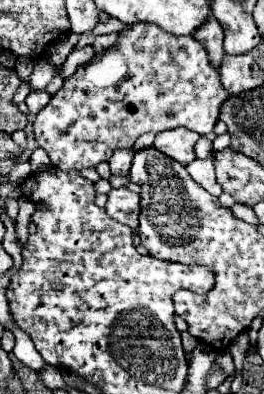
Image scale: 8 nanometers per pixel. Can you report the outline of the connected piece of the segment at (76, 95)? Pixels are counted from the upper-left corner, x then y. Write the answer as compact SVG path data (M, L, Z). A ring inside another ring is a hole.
M147 23L129 25L129 37L119 37L115 49L95 55L89 63L79 67L55 93L47 107L35 117L35 141L47 151L51 163L63 171L79 171L109 161L115 149L131 149L143 133L161 133L175 127L187 127L199 135L213 131L219 109L229 97L219 83L219 71L211 67L207 51L201 43L189 37L175 37L163 29Z

